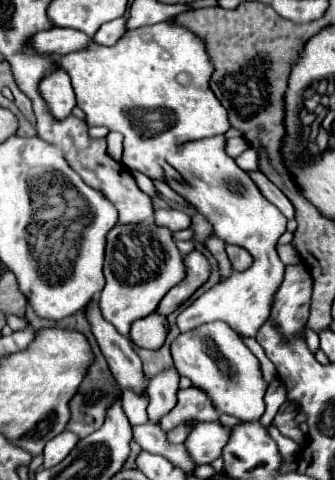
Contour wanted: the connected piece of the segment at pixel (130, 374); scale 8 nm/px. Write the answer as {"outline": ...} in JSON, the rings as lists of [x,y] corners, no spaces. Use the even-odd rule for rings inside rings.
{"outline":[[[94,298],[86,306],[86,318],[90,322],[92,334],[108,362],[108,368],[112,376],[116,376],[116,382],[120,388],[132,388],[136,392],[142,392],[146,386],[146,376],[142,372],[142,362],[132,348],[130,340],[116,332],[112,324],[108,324],[100,312],[98,298]]]}

